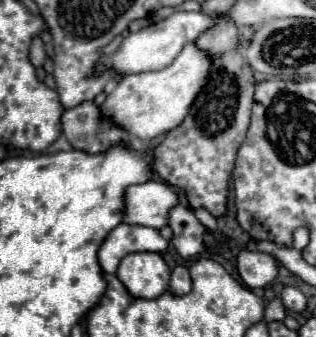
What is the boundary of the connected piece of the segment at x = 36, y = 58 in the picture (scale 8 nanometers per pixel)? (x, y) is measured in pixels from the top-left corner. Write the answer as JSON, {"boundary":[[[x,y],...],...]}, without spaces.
{"boundary":[[[34,36],[32,38],[32,46],[30,46],[30,62],[34,66],[42,66],[46,60],[46,54],[44,54],[44,42],[40,40],[40,36]]]}

